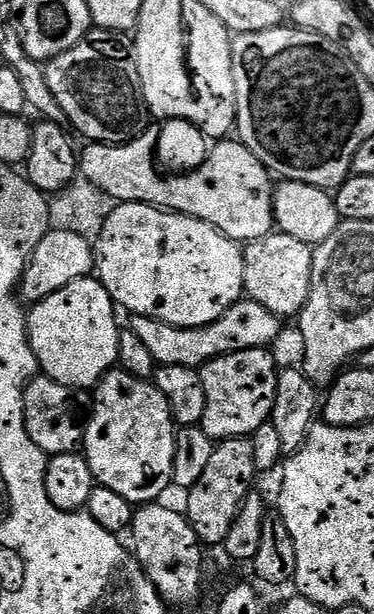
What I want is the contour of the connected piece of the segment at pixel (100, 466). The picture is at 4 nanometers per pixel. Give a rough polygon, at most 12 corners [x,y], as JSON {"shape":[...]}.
{"shape":[[116,367],[82,442],[93,482],[136,507],[172,485],[178,428]]}

